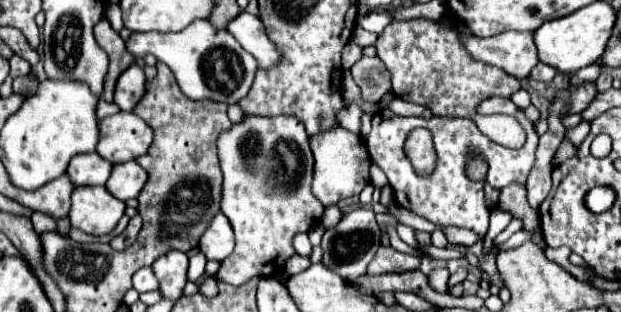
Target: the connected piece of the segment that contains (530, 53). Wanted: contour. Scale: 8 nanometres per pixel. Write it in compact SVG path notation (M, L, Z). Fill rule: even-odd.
M505 31L487 39L459 33L459 39L475 61L499 67L517 79L529 77L529 71L539 63L533 33Z

